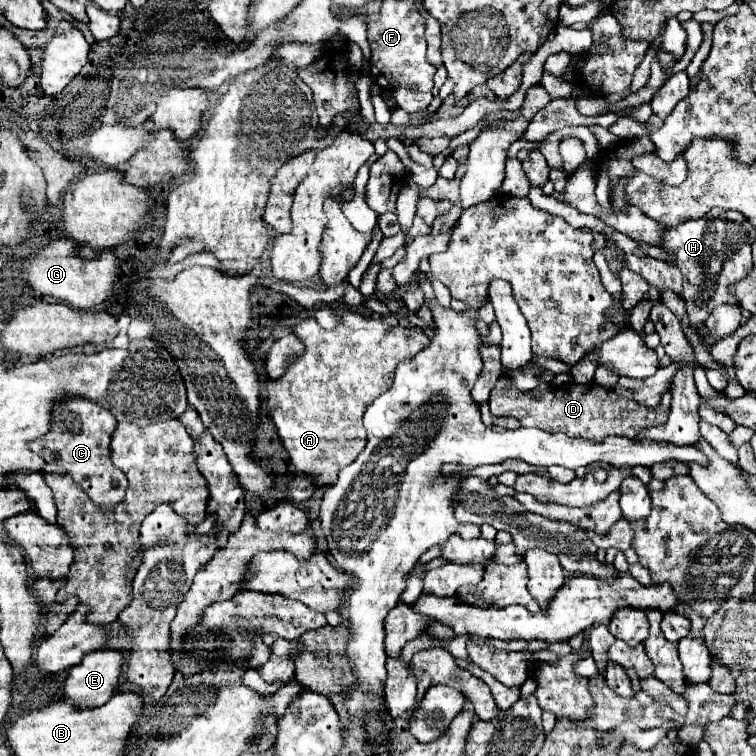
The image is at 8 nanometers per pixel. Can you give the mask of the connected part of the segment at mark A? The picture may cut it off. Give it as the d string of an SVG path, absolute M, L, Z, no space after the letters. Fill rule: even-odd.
M343 305L335 309L341 313L343 323L333 331L321 329L313 317L307 317L293 327L293 335L301 339L305 349L297 357L297 361L293 361L287 367L287 373L281 379L267 381L267 409L277 429L277 435L283 447L287 449L289 459L295 465L295 469L299 473L311 475L317 487L333 485L337 481L339 471L347 467L349 463L353 463L353 459L357 459L357 455L365 449L367 433L361 421L365 409L381 393L389 389L389 385L393 383L395 367L401 361L411 359L413 355L417 355L421 349L429 345L429 337L417 327L391 325L377 317L365 317L359 313L351 313Z

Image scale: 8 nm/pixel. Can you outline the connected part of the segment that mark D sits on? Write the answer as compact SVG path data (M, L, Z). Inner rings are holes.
M501 375L501 379L491 391L489 407L493 417L515 417L519 419L521 425L533 425L551 433L559 429L561 433L569 433L571 437L583 437L583 439L603 439L604 431L620 431L620 433L625 431L631 439L634 439L641 429L667 421L669 403L671 403L669 393L663 395L661 403L655 409L641 407L641 403L633 403L613 393L615 393L613 389L605 389L595 383L587 383L587 385L567 383L543 391L541 399L533 399L531 391L517 389L509 375Z

